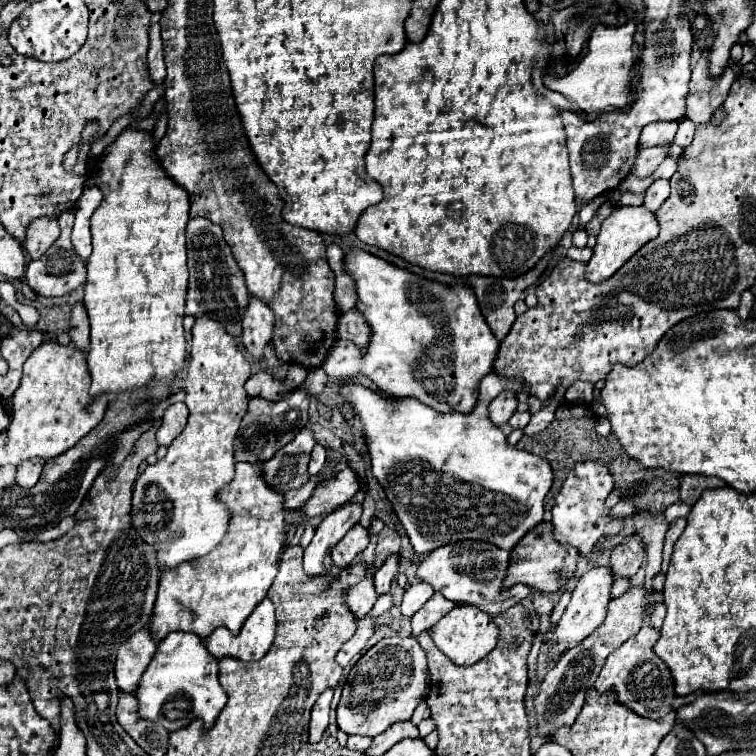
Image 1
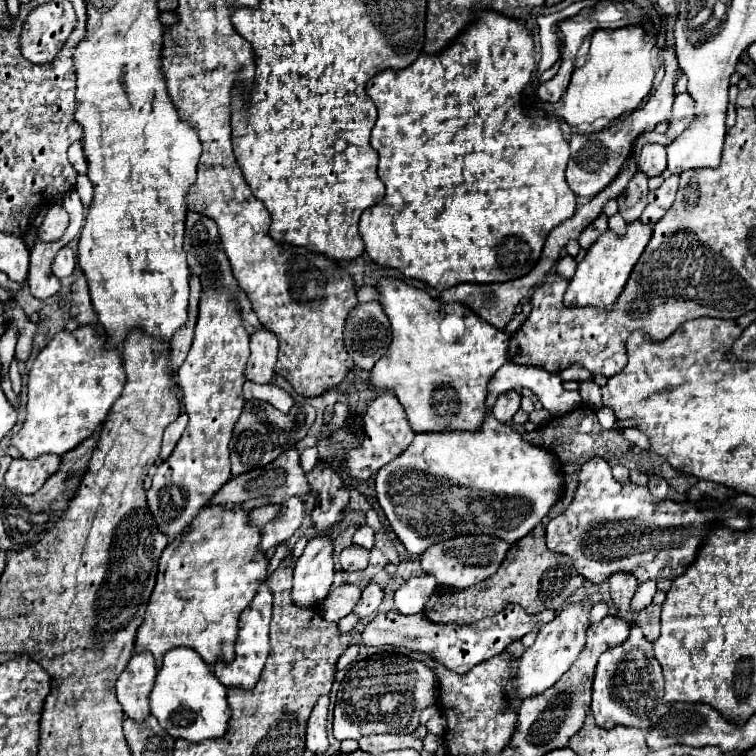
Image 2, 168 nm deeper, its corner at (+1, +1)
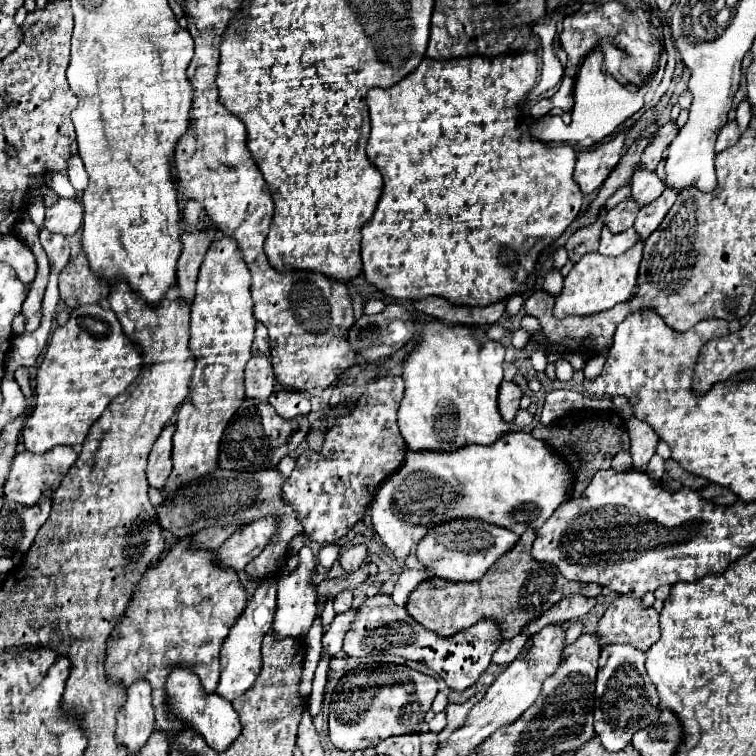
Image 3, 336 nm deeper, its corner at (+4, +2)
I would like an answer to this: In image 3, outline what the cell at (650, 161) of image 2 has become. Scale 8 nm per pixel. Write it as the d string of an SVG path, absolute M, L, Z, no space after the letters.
M637 170L631 178L631 198L637 202L639 208L655 202L655 198L659 198L663 190L663 182L651 170Z

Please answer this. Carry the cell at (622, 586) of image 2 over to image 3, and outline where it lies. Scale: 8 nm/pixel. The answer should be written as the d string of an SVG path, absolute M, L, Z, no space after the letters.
M617 596L599 620L595 636L601 646L633 644L645 652L659 640L659 614L655 608L643 608L639 598Z

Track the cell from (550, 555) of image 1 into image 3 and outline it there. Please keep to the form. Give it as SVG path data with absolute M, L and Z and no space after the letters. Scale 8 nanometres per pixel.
M515 546L513 550L503 554L503 558L499 558L487 570L487 574L477 582L463 584L463 582L449 582L443 578L423 580L411 592L405 608L415 622L423 624L425 628L445 638L471 628L479 620L493 620L501 626L503 640L511 640L513 636L521 634L523 626L539 618L561 598L569 594L599 596L601 590L603 588L599 584L583 584L583 582L565 580L553 564L535 562L529 556L519 556Z

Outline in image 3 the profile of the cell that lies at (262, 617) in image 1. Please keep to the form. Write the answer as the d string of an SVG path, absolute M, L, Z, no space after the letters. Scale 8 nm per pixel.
M271 578L265 582L261 580L255 596L249 600L247 608L237 618L237 624L231 628L227 640L221 646L221 654L219 654L221 678L219 678L219 686L215 690L219 696L223 696L227 700L235 700L241 694L245 694L257 680L257 676L261 672L261 644L263 644L265 634L271 630L273 616L275 616L275 602L277 602L277 582Z

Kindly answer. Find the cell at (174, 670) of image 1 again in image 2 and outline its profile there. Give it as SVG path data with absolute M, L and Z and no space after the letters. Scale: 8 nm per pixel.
M174 647L164 655L164 663L156 673L154 689L150 693L150 713L172 737L182 737L192 743L216 739L226 733L230 719L226 687L222 687L210 665L194 649Z

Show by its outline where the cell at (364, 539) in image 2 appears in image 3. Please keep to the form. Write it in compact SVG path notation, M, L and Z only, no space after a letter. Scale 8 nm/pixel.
M329 544L329 546L323 546L317 554L317 562L325 568L331 568L331 562L335 562L339 556L339 546L337 544Z

